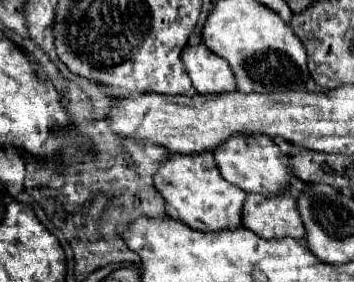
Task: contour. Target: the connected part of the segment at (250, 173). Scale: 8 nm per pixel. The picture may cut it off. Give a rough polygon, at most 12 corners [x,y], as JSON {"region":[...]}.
{"region":[[235,133],[213,149],[221,175],[275,195],[289,179],[281,141]]}

